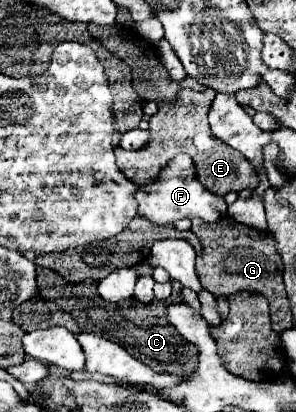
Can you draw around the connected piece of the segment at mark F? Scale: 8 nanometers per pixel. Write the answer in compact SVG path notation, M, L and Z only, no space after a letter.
M185 153L178 154L166 165L166 169L160 173L160 181L156 181L154 185L139 187L134 197L138 204L138 215L156 223L156 225L174 223L182 217L188 217L188 219L198 217L198 219L204 219L208 223L214 223L220 217L224 217L226 209L228 209L224 197L210 193L194 179L192 159Z

